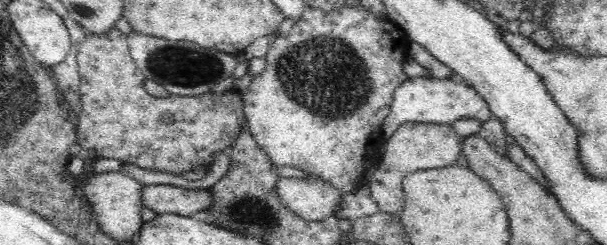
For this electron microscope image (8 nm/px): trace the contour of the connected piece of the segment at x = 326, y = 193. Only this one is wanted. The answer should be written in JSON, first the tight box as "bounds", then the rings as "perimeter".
{"bounds":[275,176,343,222],"perimeter":[[[283,176],[277,180],[275,191],[285,207],[306,221],[317,222],[336,216],[343,202],[341,191],[319,177],[301,179]]]}

